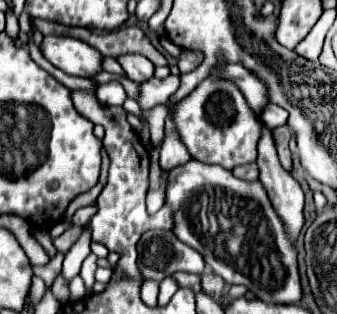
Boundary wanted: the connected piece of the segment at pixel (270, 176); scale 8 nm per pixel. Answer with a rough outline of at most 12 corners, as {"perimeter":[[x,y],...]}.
{"perimeter":[[263,126],[259,182],[295,242],[303,228],[303,190],[279,164]]}

